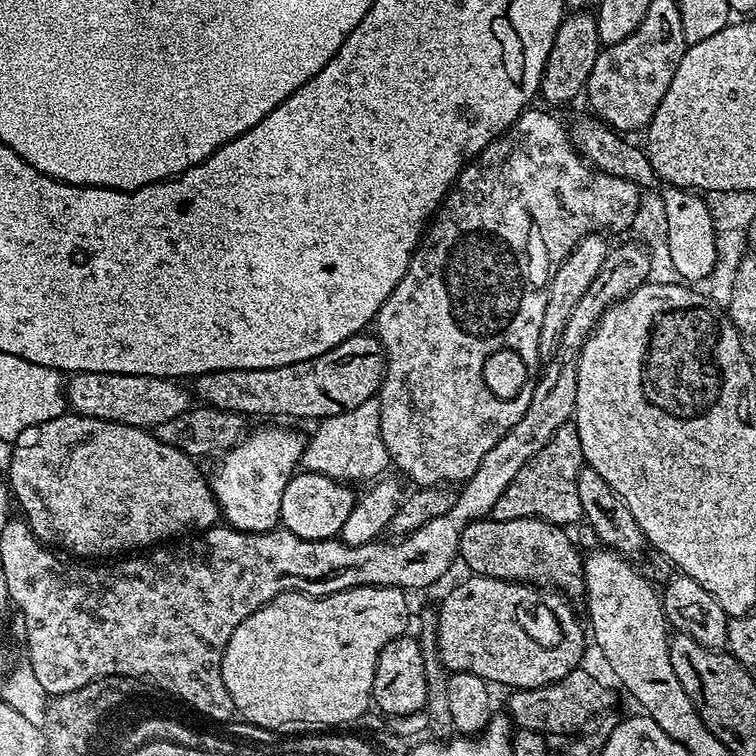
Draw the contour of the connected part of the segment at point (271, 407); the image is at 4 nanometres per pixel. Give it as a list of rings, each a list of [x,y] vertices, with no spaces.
[[[361,334],[359,336],[346,338],[346,342],[338,342],[338,346],[326,350],[326,354],[318,354],[314,358],[303,360],[302,362],[290,362],[286,366],[263,368],[262,370],[222,370],[221,372],[207,372],[206,374],[195,377],[194,384],[196,384],[196,392],[194,388],[194,396],[197,401],[203,402],[205,405],[220,408],[223,412],[237,412],[239,416],[245,418],[251,418],[251,416],[272,416],[268,418],[280,418],[276,416],[293,416],[296,420],[312,420],[311,422],[319,422],[324,420],[327,416],[346,414],[346,410],[354,410],[354,406],[362,406],[362,402],[373,399],[373,397],[379,393],[380,383],[382,383],[382,381],[384,381],[384,348],[380,345],[375,335]]]

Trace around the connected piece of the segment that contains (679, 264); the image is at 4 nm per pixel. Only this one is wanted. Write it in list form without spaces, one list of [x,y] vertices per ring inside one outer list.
[[[672,185],[663,187],[660,193],[666,212],[667,246],[673,273],[690,284],[711,277],[718,261],[717,239],[711,212],[705,199],[689,189],[676,188]]]

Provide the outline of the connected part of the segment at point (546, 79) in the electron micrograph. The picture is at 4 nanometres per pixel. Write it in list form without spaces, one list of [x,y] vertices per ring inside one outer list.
[[[588,10],[569,11],[554,34],[550,54],[542,70],[539,99],[541,101],[544,99],[545,105],[568,104],[579,92],[581,95],[587,89],[590,70],[594,70],[594,62],[598,58],[601,47],[595,15]]]

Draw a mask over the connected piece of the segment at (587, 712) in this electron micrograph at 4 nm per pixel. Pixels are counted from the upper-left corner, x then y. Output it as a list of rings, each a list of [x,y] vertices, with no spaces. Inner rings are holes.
[[[581,668],[571,671],[565,678],[544,687],[523,689],[513,693],[510,700],[509,717],[513,723],[528,730],[540,732],[545,736],[551,734],[579,733],[588,719],[596,715],[598,710],[610,707],[614,700],[613,691],[600,685]]]

